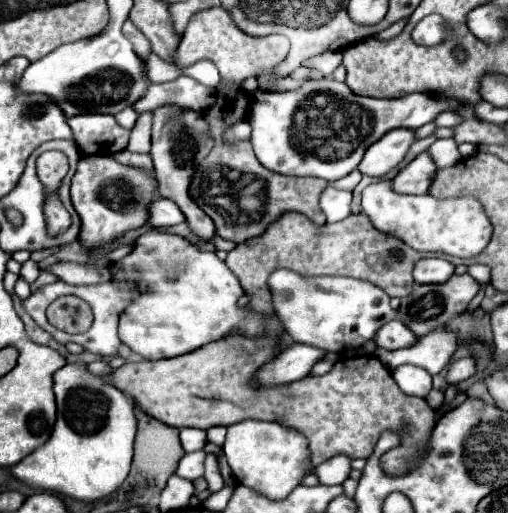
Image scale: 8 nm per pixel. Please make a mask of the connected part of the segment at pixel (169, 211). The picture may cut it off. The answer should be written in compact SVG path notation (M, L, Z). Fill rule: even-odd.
M154 199L148 207L148 225L154 229L164 229L164 227L172 227L180 221L180 209L176 207L176 203L168 201L168 199Z

